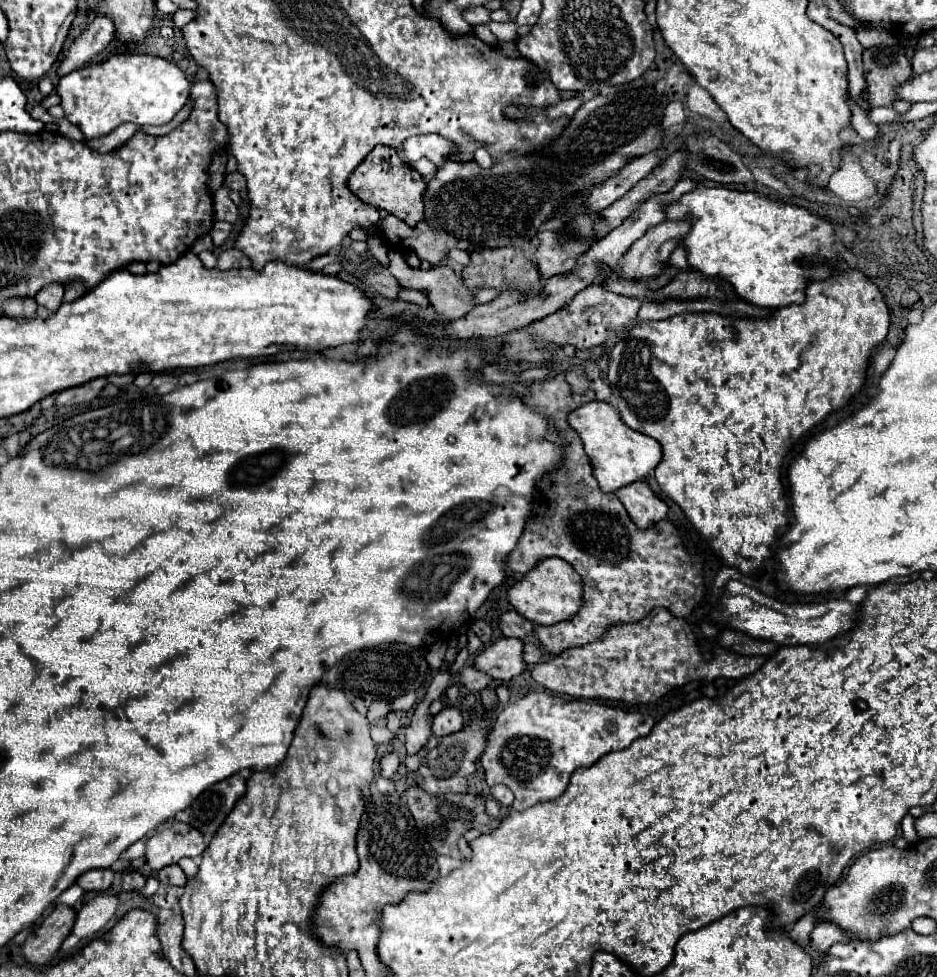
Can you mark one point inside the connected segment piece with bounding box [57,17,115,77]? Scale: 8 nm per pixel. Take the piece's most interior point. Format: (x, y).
(100, 33)

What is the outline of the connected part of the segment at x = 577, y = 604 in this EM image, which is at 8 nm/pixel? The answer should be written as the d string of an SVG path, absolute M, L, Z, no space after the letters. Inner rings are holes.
M547 557L509 589L509 603L519 615L527 617L535 625L555 625L571 619L581 609L583 579L567 561L559 557Z

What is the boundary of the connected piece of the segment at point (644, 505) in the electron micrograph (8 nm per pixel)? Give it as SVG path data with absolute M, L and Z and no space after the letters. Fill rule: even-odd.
M635 481L617 491L617 497L625 505L631 521L639 529L649 529L651 525L667 517L667 505L649 489L645 481Z

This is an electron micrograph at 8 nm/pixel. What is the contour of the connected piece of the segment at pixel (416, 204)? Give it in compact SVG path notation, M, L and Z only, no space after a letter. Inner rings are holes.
M383 145L375 147L363 159L363 163L355 167L355 171L349 177L349 189L363 203L377 207L377 209L385 209L387 213L407 221L411 227L415 227L415 223L423 219L423 203L421 203L423 185L425 185L425 179L415 169L411 169L407 163L403 163L403 159L399 159L395 149L383 147Z

